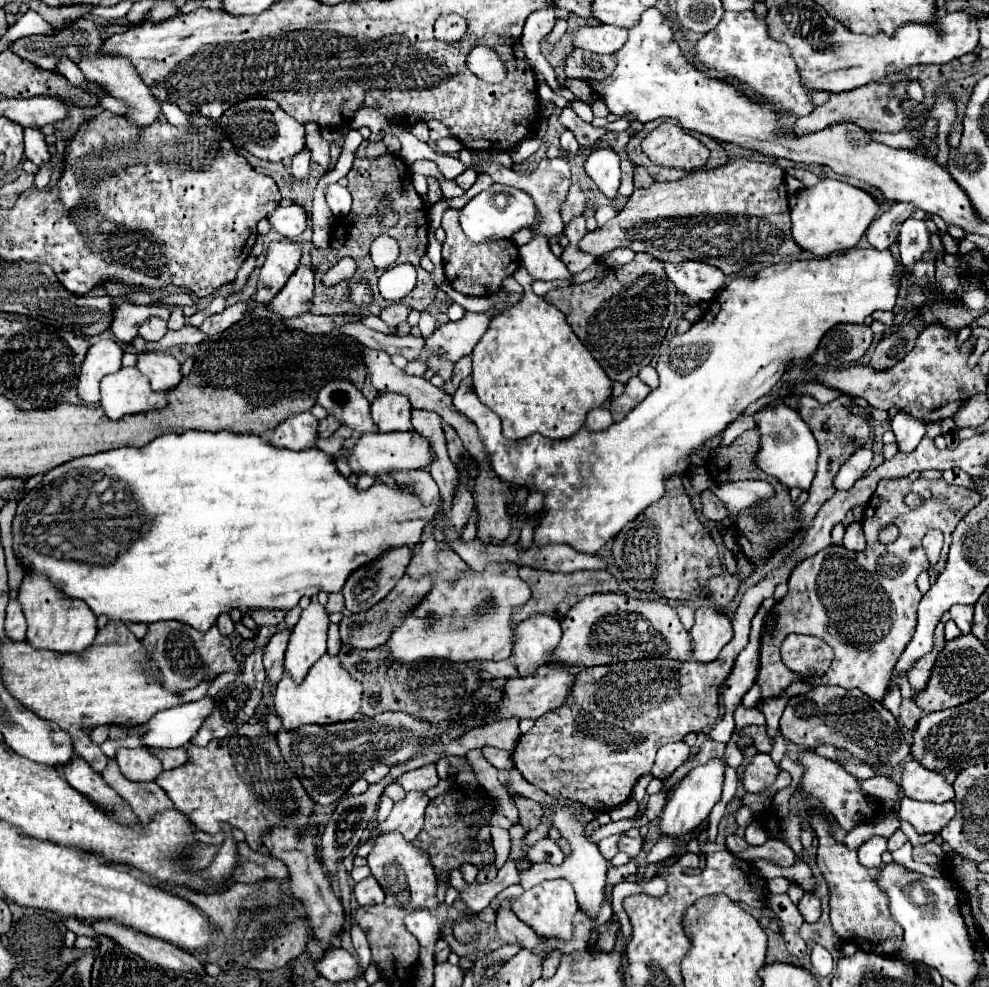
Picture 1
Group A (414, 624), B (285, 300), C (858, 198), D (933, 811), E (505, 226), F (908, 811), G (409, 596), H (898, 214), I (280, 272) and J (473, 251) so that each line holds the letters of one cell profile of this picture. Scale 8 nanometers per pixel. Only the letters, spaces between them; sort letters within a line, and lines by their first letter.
A
B
C
D F
E
G
H
I
J

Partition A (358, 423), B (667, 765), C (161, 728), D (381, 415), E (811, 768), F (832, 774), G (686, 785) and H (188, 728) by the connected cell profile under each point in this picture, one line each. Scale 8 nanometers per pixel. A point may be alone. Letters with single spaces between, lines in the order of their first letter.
A
B
C H
D
E F
G

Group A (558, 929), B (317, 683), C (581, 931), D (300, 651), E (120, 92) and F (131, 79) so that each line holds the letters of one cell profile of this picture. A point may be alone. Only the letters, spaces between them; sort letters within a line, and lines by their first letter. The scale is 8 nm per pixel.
A
B
C
D
E F

